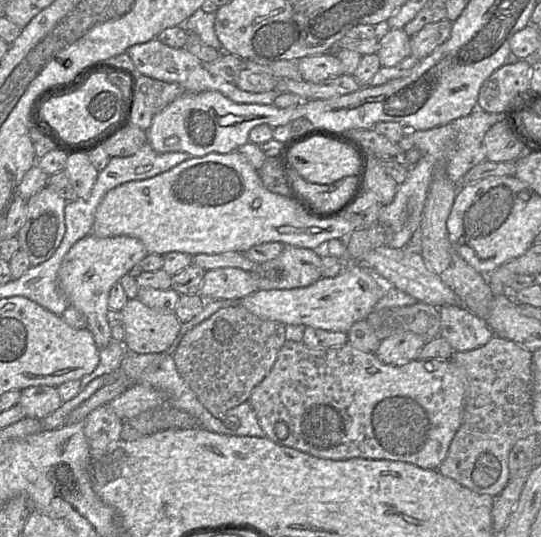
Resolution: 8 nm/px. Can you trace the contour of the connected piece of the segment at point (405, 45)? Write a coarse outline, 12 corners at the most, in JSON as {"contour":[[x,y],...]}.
{"contour":[[403,29],[379,36],[376,54],[382,67],[393,67],[411,55]]}

